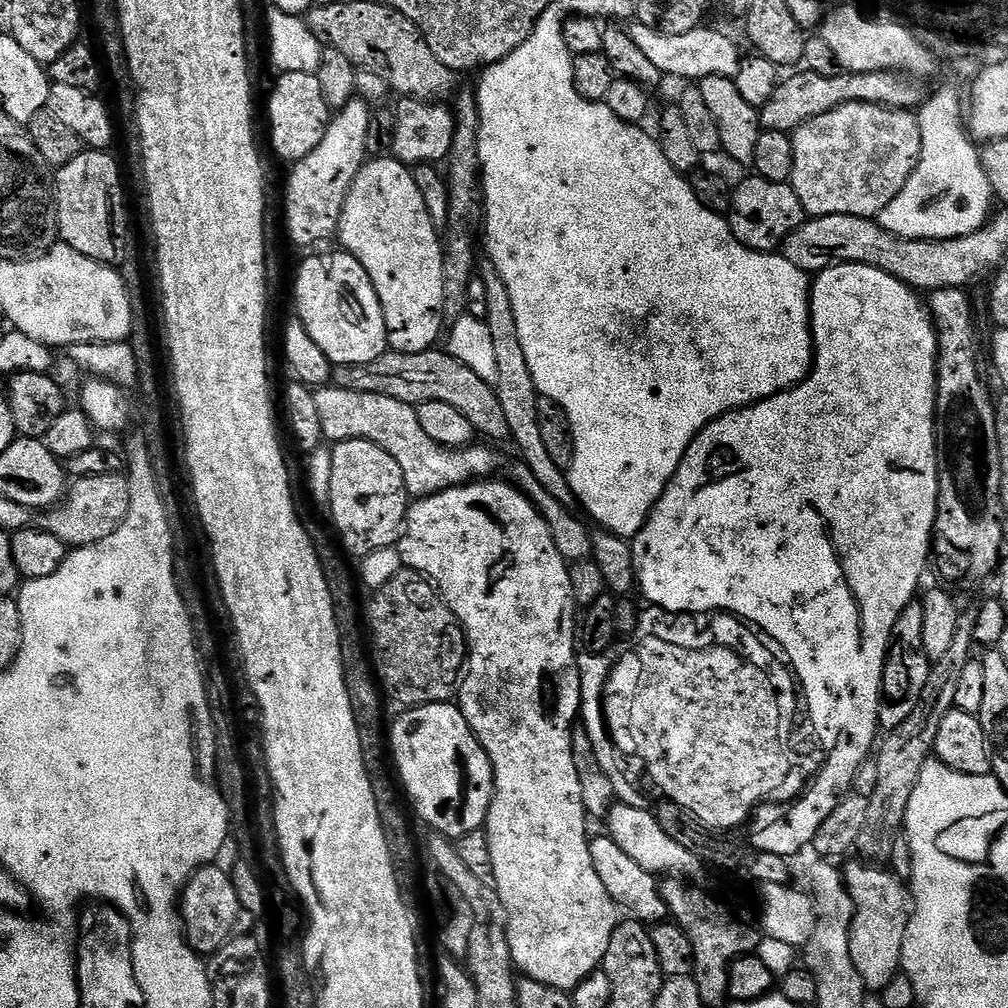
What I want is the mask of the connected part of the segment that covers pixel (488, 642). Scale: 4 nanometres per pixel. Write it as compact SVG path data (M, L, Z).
M489 478L470 484L460 484L457 488L417 499L409 507L404 531L400 533L398 545L400 562L405 569L421 573L432 581L440 595L444 597L444 603L456 615L456 620L463 628L466 637L468 655L466 671L463 673L458 689L458 707L466 718L470 730L486 750L494 770L494 794L488 811L486 831L490 842L490 862L494 866L491 883L500 896L500 904L504 907L503 919L506 921L512 963L527 979L542 982L560 992L571 993L572 989L578 986L578 982L582 982L582 978L586 978L603 965L604 956L610 946L610 938L618 923L618 915L616 916L618 906L614 898L606 894L606 886L602 886L602 878L598 878L598 870L594 870L594 862L590 858L590 835L588 836L590 820L584 811L578 770L574 770L572 729L580 714L580 662L578 651L576 652L578 605L572 596L568 573L570 565L562 558L562 554L558 554L558 546L556 539L552 537L550 526L542 518L536 505L515 484L507 479L504 479L505 481L500 479Z

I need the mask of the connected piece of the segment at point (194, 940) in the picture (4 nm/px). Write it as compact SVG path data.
M209 866L199 868L182 893L182 919L186 939L197 954L217 952L228 940L237 935L242 917L242 909L238 902L238 890L234 890L234 882L227 871Z

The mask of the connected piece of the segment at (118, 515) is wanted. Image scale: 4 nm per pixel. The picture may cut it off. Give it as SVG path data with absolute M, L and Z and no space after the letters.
M111 472L105 476L81 476L71 481L62 503L47 509L38 524L45 532L57 536L63 544L72 548L84 548L114 534L120 523L128 519L129 510L127 475Z

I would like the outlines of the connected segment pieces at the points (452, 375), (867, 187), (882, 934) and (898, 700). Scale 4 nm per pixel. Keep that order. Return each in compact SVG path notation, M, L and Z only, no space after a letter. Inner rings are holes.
M389 350L369 364L341 364L333 371L331 383L342 390L382 394L413 406L422 402L446 402L469 419L477 435L492 440L509 439L511 435L506 414L503 413L495 387L447 351L436 351L402 354Z
M850 102L838 106L818 118L808 120L801 128L791 133L791 137L794 146L794 174L790 183L794 194L798 194L798 202L802 202L804 211L809 217L829 216L830 214L854 214L855 216L867 216L869 218L879 217L880 212L886 210L886 206L890 206L890 202L894 202L894 198L898 198L898 194L902 194L902 186L906 186L910 174L914 174L922 154L920 117L915 111L902 108L883 108L880 104L867 104L866 102Z
M857 862L842 868L844 885L852 899L852 925L850 926L850 958L854 958L854 967L862 978L869 993L883 993L886 986L902 972L902 946L908 929L910 915L910 892L905 881L893 876L887 867L872 863Z
M913 602L898 614L898 622L894 622L892 640L888 644L888 659L884 662L882 678L883 707L880 710L880 728L891 730L906 722L910 710L918 706L918 698L922 698L922 690L926 686L926 678L930 678L932 661L926 654L926 645L922 643L922 606Z

